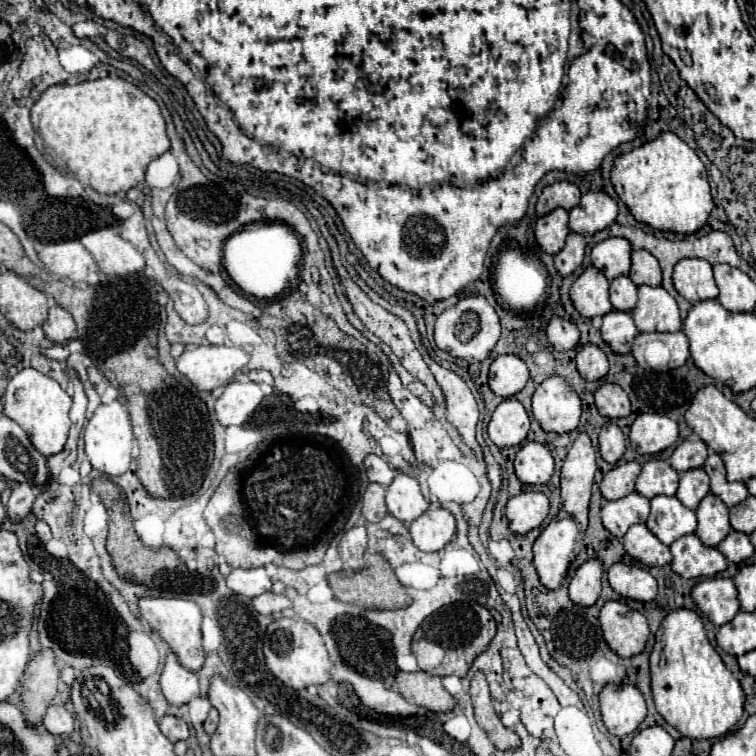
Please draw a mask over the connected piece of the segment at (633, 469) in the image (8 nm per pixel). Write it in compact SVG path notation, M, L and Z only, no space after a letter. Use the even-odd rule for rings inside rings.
M637 461L615 465L601 481L601 493L605 499L621 499L623 495L629 495L635 491L635 479L641 471L641 465Z

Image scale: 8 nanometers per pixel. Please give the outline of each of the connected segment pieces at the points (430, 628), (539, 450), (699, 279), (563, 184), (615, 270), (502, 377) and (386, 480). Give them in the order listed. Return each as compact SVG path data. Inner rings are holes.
M453 603L449 607L439 609L437 613L433 613L421 623L417 633L413 635L411 649L413 655L417 657L421 671L439 677L447 677L447 675L465 677L473 659L487 649L495 631L497 631L495 619L487 607L479 603Z
M531 441L525 443L515 457L515 473L527 485L547 483L553 475L555 459L545 443Z
M701 257L681 259L673 271L673 283L675 289L693 305L703 299L715 299L719 295L713 277L713 265Z
M557 181L553 185L547 185L537 201L537 215L547 215L549 211L553 211L555 207L563 207L563 209L571 209L575 207L575 203L579 203L581 193L579 187L575 183L569 181Z
M609 237L591 249L593 265L599 271L603 271L603 275L609 281L629 273L629 265L631 265L629 255L631 255L631 243L623 237Z
M499 355L489 369L489 387L499 397L519 393L529 381L529 369L517 355Z
M369 455L369 457L365 459L365 467L367 467L369 481L381 483L381 485L385 485L385 487L387 487L387 485L395 479L395 475L397 475L397 471L395 471L393 467L389 467L389 463L387 463L383 457L379 457L379 455Z

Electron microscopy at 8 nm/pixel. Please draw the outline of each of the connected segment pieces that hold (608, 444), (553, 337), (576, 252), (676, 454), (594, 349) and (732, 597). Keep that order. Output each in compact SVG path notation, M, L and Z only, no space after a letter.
M607 423L599 433L599 453L607 463L617 463L625 453L625 435L617 423Z
M551 317L547 325L547 337L557 351L569 351L579 343L579 329L573 321L567 321L563 317Z
M569 233L565 247L555 255L555 269L559 271L561 277L571 275L585 257L585 239L581 233Z
M691 437L691 439L683 439L677 445L677 449L671 455L671 465L675 467L677 473L683 473L693 467L701 467L705 459L707 459L707 445L701 439Z
M595 343L583 345L581 351L577 353L577 369L587 381L597 381L605 377L609 371L609 363L603 349Z
M723 577L705 579L697 583L691 591L691 597L697 603L697 607L717 627L721 627L723 623L729 623L741 609L737 595L739 593L733 579L723 579Z

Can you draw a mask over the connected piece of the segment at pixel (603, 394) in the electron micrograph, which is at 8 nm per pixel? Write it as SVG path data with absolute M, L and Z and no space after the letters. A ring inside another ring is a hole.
M603 383L595 391L595 405L605 417L627 417L631 413L631 401L625 389L617 383Z

